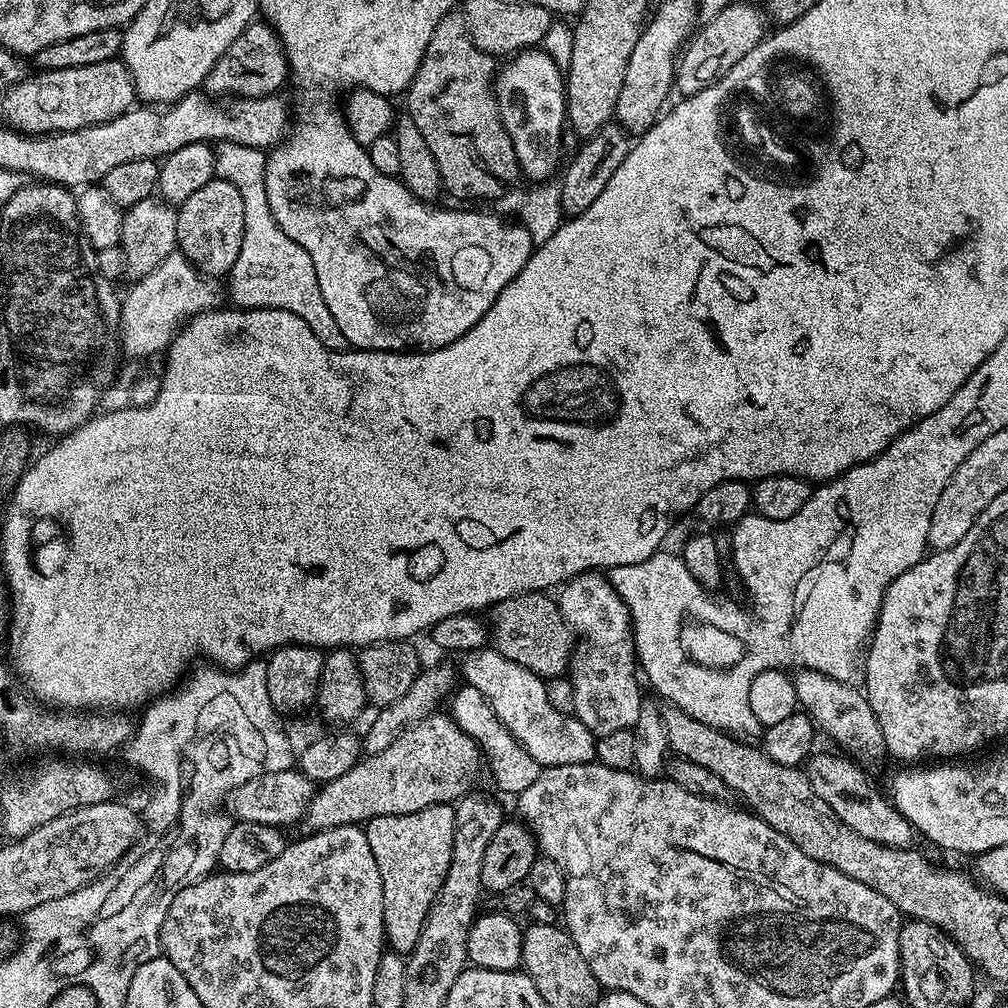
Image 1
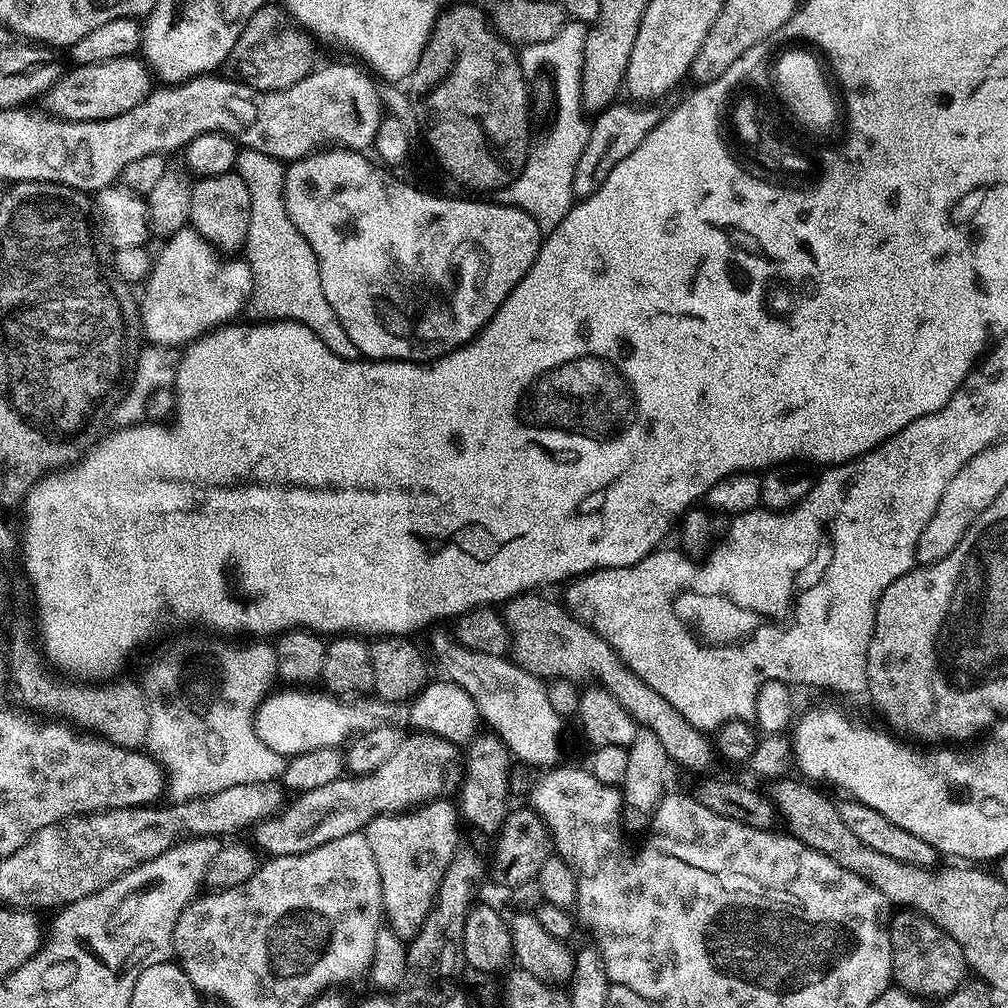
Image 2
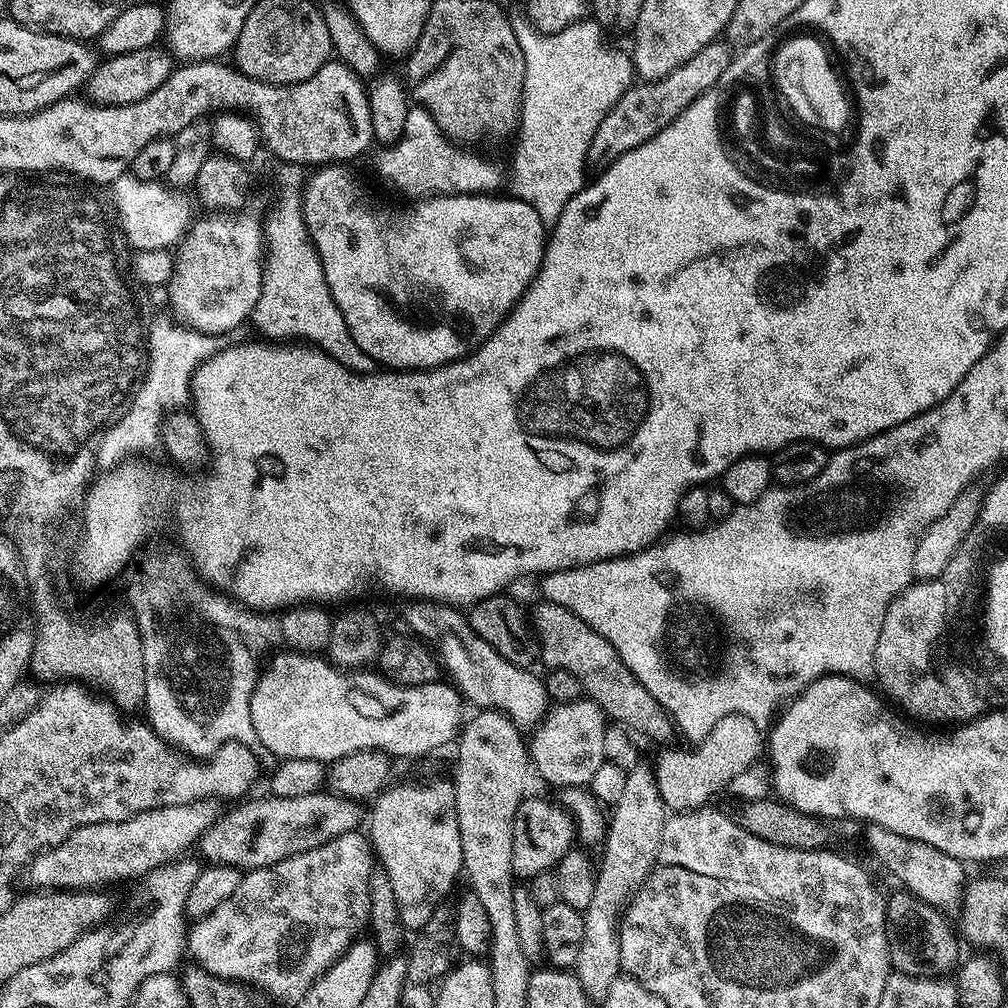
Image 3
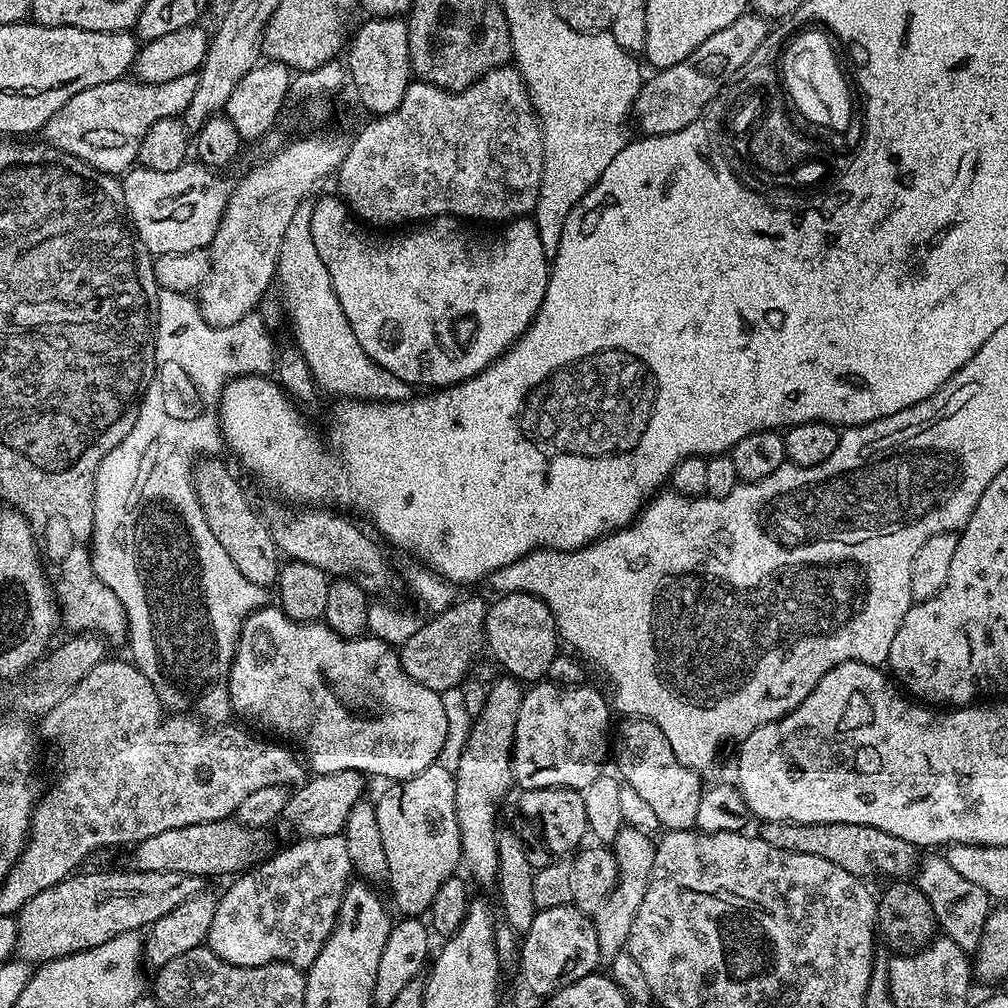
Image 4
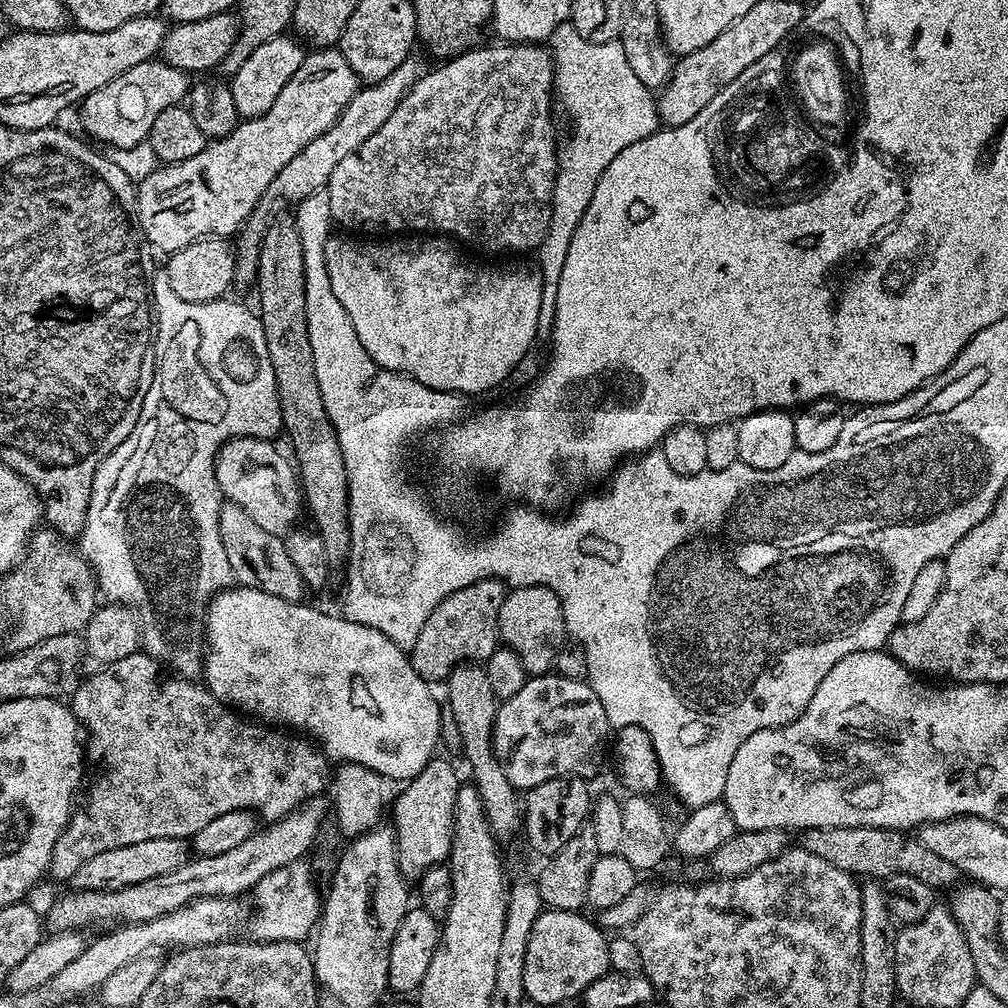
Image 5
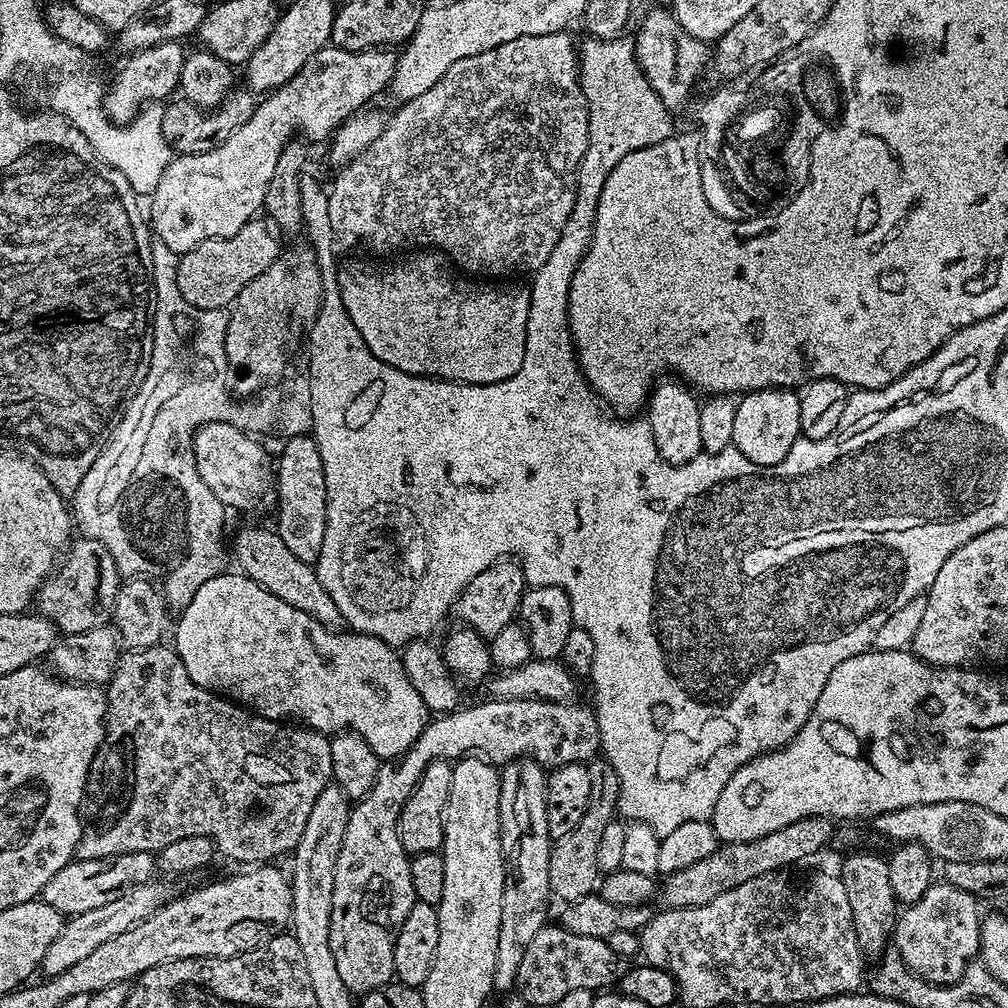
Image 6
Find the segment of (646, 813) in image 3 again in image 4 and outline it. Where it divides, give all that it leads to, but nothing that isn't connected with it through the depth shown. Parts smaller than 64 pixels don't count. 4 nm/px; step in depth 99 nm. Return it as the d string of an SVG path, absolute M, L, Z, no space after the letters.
M624 826L612 843L612 853L618 862L619 882L616 883L610 898L592 916L598 932L599 952L603 959L611 960L627 947L631 923L634 922L642 902L648 897L656 857L655 843L650 839L652 838L647 833Z

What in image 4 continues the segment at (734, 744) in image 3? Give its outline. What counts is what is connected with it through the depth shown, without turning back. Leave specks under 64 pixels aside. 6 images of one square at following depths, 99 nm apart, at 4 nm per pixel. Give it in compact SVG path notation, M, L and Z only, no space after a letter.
M625 717L621 719L617 730L612 734L612 752L614 760L616 756L617 775L623 783L626 783L635 789L653 809L659 825L667 831L677 832L680 829L693 829L696 825L699 803L701 794L704 789L704 782L701 775L682 765L678 761L670 747L669 739L662 734L656 723L650 722L649 719L640 717Z

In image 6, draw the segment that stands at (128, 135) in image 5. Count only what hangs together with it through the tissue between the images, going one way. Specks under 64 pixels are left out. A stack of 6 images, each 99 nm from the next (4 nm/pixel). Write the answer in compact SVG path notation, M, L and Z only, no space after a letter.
M171 40L158 46L150 46L141 52L131 53L125 59L128 61L121 66L120 73L113 78L112 84L110 80L104 93L104 109L115 124L121 126L127 124L141 108L153 102L167 101L179 89L186 55L184 47L181 41Z

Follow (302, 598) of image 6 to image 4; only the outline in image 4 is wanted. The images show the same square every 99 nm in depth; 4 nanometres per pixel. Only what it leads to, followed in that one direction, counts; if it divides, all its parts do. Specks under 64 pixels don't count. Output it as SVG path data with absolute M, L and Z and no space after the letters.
M215 456L199 461L193 469L195 492L206 522L218 544L230 555L244 577L249 578L258 588L271 583L273 585L279 577L280 552L273 542L272 532L263 517L259 517L252 508L241 484L220 459Z

